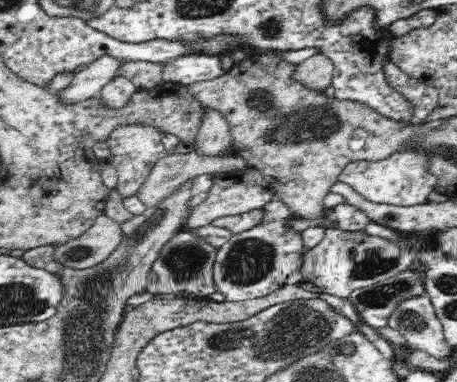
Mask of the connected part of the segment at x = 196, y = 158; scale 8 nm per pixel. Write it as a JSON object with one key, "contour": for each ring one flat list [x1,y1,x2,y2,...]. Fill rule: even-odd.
{"contour":[[196,151,186,154,171,153,160,158,151,169,147,180,141,185,135,196,145,204,145,208,155,206,160,200,166,199,177,187,200,174,226,173,248,167,247,161,235,153,225,156,201,156]]}

